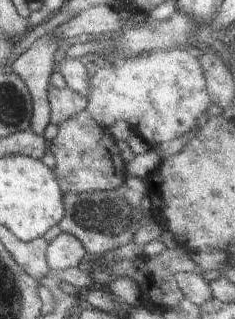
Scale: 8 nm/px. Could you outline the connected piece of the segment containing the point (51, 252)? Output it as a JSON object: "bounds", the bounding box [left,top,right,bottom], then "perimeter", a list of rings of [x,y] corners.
{"bounds":[47,232,86,274],"perimeter":[[[62,232],[47,245],[47,262],[55,274],[60,270],[78,268],[86,253],[82,242],[75,235]]]}

